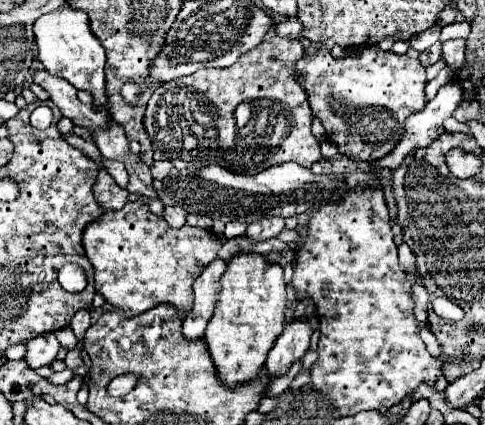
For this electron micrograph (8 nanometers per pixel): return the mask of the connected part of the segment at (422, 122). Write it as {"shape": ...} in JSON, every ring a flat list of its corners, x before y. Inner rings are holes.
{"shape":[[448,82,446,86,442,86,436,98,430,100,422,112,412,114,412,118,408,118,404,138,400,140,396,150,380,158,376,166,380,168,400,166,402,158,408,156,412,150,430,146,444,132,444,120,454,114,460,102,462,102,462,86,458,82]]}

